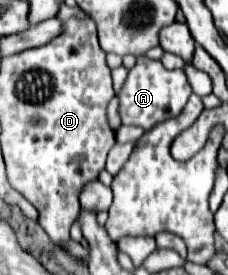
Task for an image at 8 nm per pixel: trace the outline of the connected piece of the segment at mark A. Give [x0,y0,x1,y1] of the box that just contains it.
[117,55,191,131]

